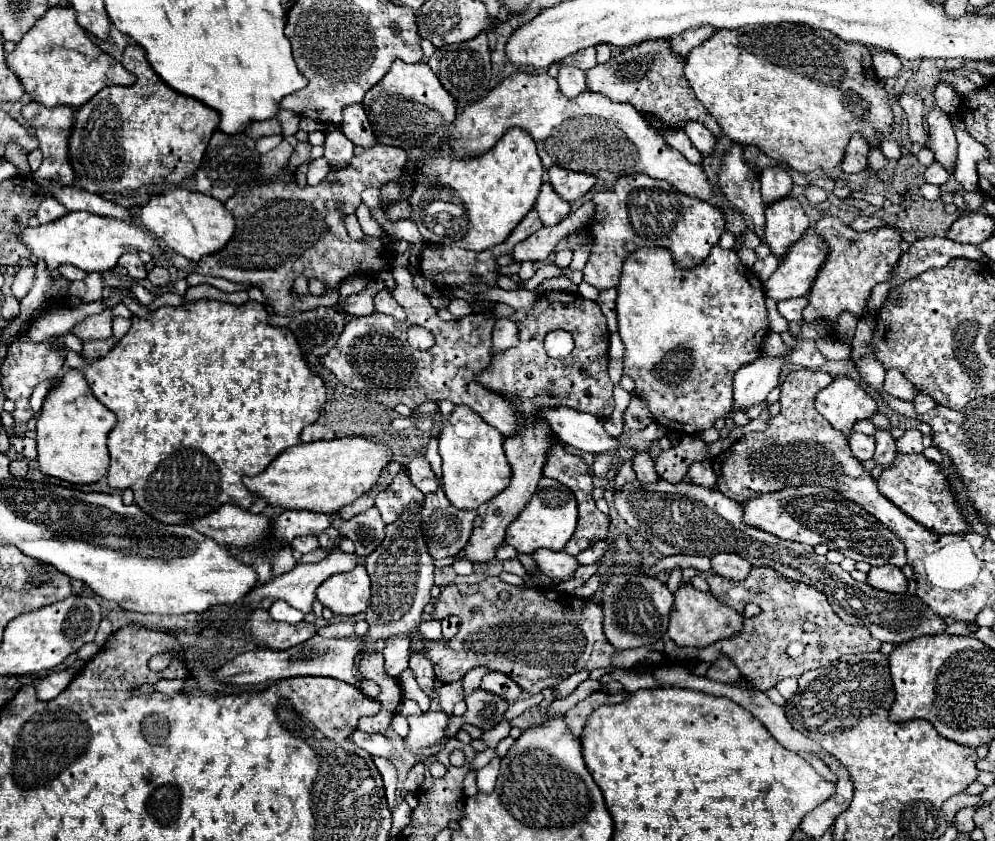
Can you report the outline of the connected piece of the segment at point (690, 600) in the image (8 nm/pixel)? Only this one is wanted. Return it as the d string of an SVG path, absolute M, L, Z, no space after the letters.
M681 585L681 589L675 593L675 603L671 609L671 621L667 629L667 635L675 641L675 645L703 649L715 641L739 635L741 631L743 631L743 617L729 605L717 601L711 593L697 591L695 587L689 585Z

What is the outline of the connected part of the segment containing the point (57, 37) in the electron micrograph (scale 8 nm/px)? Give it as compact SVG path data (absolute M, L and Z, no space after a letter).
M73 7L49 9L33 25L33 29L25 33L15 51L7 55L7 67L19 77L31 101L37 101L45 107L69 105L77 109L109 85L129 87L135 83L135 75L131 75L111 55L103 53L87 37L87 33L77 23Z

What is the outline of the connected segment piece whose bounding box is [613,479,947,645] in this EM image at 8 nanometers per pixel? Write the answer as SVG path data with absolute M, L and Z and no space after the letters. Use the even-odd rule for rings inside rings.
M681 481L677 485L667 483L627 483L623 491L615 493L613 501L617 513L625 519L629 527L637 531L649 545L653 545L661 555L717 555L717 553L737 553L747 559L753 567L771 567L779 575L795 581L803 581L827 595L833 611L851 625L865 625L871 635L879 641L889 641L893 645L911 641L923 635L939 635L947 627L945 621L935 615L917 595L911 597L891 595L875 591L867 583L855 581L847 571L841 571L839 565L825 561L825 557L815 555L811 545L775 539L755 527L743 527L741 523L741 505L727 499L719 491Z

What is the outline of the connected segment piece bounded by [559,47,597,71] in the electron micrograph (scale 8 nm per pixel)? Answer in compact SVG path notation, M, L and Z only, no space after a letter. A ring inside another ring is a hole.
M587 47L583 51L577 51L575 55L569 55L569 57L561 59L559 65L571 65L571 67L579 67L579 69L587 71L587 69L597 65L597 61L595 61L595 47Z

